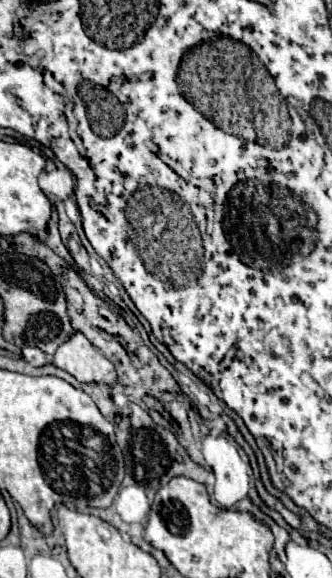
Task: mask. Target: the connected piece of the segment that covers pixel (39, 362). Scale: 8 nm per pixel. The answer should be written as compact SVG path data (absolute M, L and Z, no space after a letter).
M30 346L22 348L22 358L32 366L46 366L48 364L48 358L40 348L30 348Z

